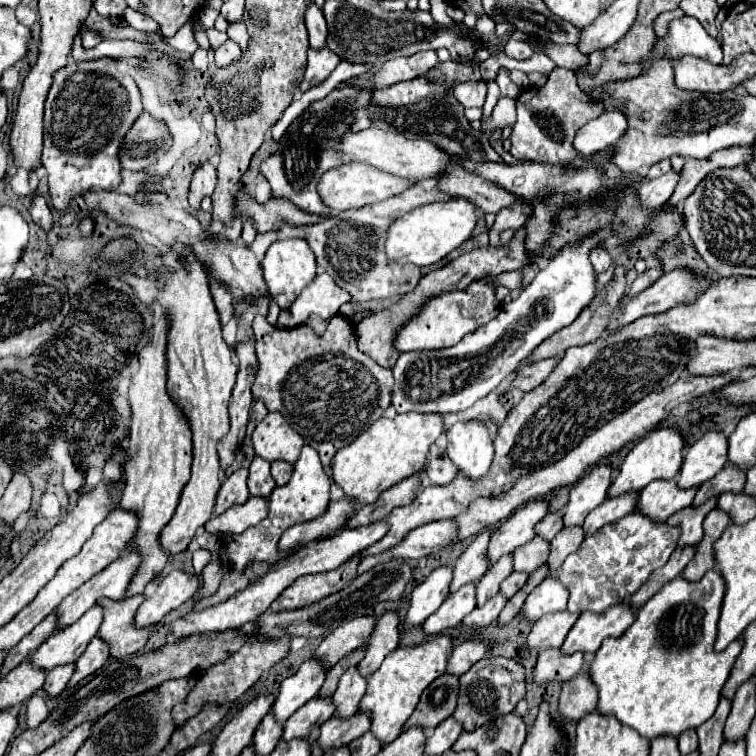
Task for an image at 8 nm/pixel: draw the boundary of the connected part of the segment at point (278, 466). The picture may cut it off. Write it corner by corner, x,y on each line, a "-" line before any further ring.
273,461
271,463
271,475
277,485
285,485
293,475
293,465
287,461

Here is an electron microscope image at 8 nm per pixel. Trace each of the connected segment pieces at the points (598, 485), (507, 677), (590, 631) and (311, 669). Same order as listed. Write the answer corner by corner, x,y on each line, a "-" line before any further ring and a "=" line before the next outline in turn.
601,463
587,471
571,489
569,503
565,507
565,527
583,525
587,513
599,505
607,497
607,489
611,485
613,467
609,463
=
485,657
477,661
465,675
461,675
459,681
461,681
461,691
453,717
463,723
465,731
477,729
479,725
503,713
511,713
515,705
525,697
525,667
505,657
=
625,603
611,605
603,613
583,613
571,627
561,651
595,653
605,637
619,637
635,621
635,609
=
317,657
303,661
297,673
287,677
279,687
279,695
273,703
275,719
279,723
285,723
299,707
303,707
309,699
313,699
319,693
325,681
325,675
327,675
327,669
323,669

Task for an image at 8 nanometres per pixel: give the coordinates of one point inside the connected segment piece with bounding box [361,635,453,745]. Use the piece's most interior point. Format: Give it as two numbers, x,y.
393,690

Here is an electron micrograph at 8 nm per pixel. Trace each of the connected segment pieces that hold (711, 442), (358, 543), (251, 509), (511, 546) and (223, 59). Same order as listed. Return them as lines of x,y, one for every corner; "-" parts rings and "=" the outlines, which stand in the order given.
707,431
695,445
689,447
679,471
677,485
681,489
699,487
711,479
727,463
727,435
721,431
=
387,519
369,523
365,527
355,527
355,529
345,529
339,535
331,537
331,539
323,539
317,543
309,543
305,545
299,553
279,561
279,565
273,565
263,577
255,579
253,583
249,583
245,589
241,589
239,593
235,593
233,597
229,597
227,601
207,607
203,611
191,611
187,615
183,615
181,619
173,621
167,625
167,633
175,639
181,641
185,637
191,635
203,635
203,633
215,633
215,631
227,631
227,629
239,629
245,623
253,623
259,615
263,615
271,603
297,579
309,573
321,573
321,571
333,571
335,567
343,565
347,559
351,559
353,555
359,555
363,549
367,549
369,545
373,545
375,541
379,541
385,533
389,531
=
249,497
247,503
239,507
231,507
223,515
217,515
215,519
207,521
205,531
219,537
241,533
243,529
249,529
259,521
263,521
265,515
267,515
267,499
=
545,499
529,501
527,505
519,507
511,517
507,517
497,531
491,535
489,547
489,561
495,563
503,553
515,551
519,545
525,545
535,537
535,525
545,517
549,505
=
227,39
221,47
217,47
217,49
215,49
215,65
217,65
217,67
225,67
225,65
233,63
239,55
241,55
239,45
237,45
235,41

